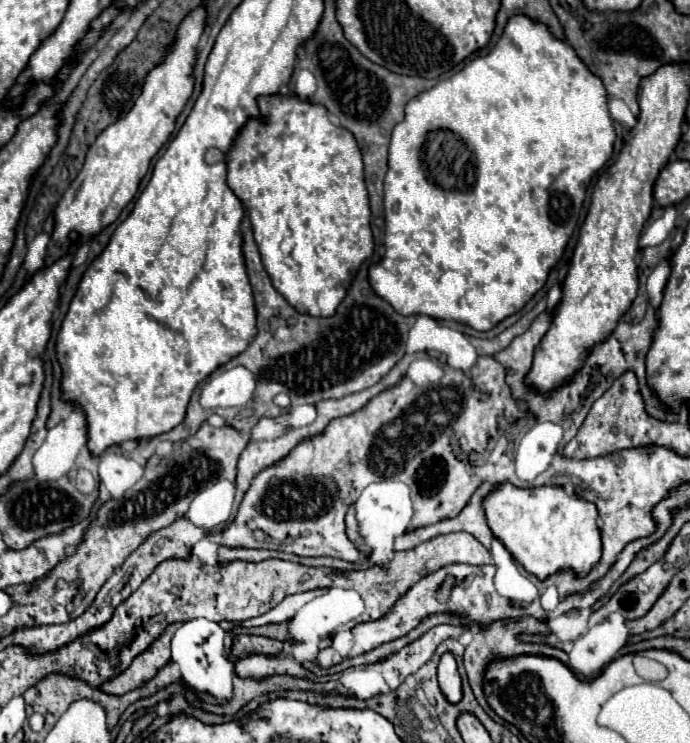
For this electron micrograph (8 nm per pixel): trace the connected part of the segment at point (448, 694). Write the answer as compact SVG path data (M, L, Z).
M446 652L440 658L440 664L438 664L438 684L440 684L440 690L442 690L444 698L450 704L458 704L462 700L462 682L460 682L456 660L454 660L454 656L450 652Z

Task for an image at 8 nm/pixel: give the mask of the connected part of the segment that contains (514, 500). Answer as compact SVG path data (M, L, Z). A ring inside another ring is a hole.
M502 484L486 496L484 510L494 536L524 566L524 570L538 580L546 580L560 570L572 570L576 576L586 576L600 560L602 540L598 510L592 502L570 496L564 488L540 486L524 490Z

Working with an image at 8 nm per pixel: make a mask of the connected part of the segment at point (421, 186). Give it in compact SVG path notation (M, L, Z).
M514 16L506 24L500 48L470 60L458 74L450 80L438 82L434 88L422 92L406 104L406 116L394 126L390 152L388 152L388 172L384 178L384 246L386 254L380 264L370 268L370 284L378 296L396 308L396 312L426 314L438 320L456 320L468 324L474 330L492 330L504 318L516 314L548 280L550 270L562 258L570 236L576 230L576 222L582 210L586 188L592 178L602 170L614 152L614 126L608 114L608 96L604 84L594 76L586 64L576 56L570 44L554 38L548 28L540 22L532 22L526 16Z

